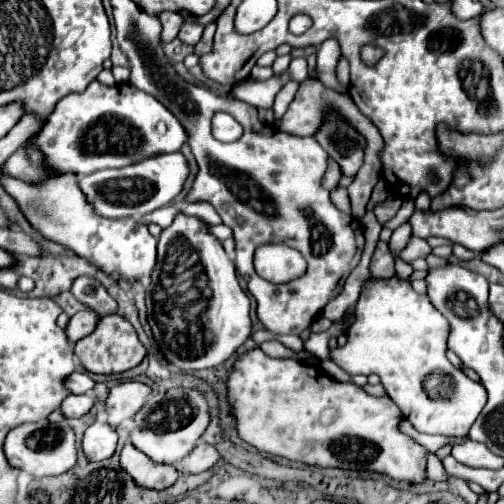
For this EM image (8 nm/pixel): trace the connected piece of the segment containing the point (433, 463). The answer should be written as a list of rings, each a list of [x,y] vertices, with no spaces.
[[[428,452],[428,456],[426,456],[426,478],[438,480],[438,482],[447,481],[444,466],[442,466],[442,462],[438,460],[438,456],[434,452]]]

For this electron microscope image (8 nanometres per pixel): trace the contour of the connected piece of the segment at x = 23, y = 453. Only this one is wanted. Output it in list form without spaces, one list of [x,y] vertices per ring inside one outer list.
[[[46,420],[28,422],[28,424],[20,424],[20,426],[12,428],[6,436],[4,452],[6,452],[6,458],[12,466],[30,472],[34,478],[64,474],[78,460],[76,438],[74,438],[72,428],[66,426],[66,424],[52,424],[52,422],[46,422]]]

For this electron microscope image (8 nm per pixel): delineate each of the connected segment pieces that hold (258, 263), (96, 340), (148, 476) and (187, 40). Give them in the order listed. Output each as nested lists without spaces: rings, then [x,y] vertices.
[[[264,244],[254,252],[256,274],[274,284],[286,284],[304,276],[304,256],[286,244]]]
[[[114,312],[114,314],[102,316],[96,330],[88,338],[82,338],[82,340],[76,342],[76,356],[80,358],[80,362],[84,364],[84,368],[88,372],[94,372],[94,374],[120,374],[120,372],[126,372],[130,368],[136,368],[144,360],[146,348],[138,340],[136,330],[132,328],[132,324],[124,316]]]
[[[126,442],[122,448],[120,464],[140,486],[150,490],[170,488],[180,474],[172,464],[156,464],[154,460],[148,460],[148,456],[136,450],[130,442]]]
[[[180,12],[180,14],[184,16],[184,26],[180,28],[178,38],[180,38],[184,44],[190,44],[190,46],[198,44],[198,40],[202,38],[202,24],[198,24],[196,18],[190,16],[190,14],[186,14],[186,12]]]

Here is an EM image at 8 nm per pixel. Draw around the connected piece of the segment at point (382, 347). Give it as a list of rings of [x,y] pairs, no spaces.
[[[370,278],[356,304],[356,322],[348,328],[348,342],[344,348],[332,350],[332,360],[354,374],[376,374],[380,376],[386,394],[400,408],[402,416],[418,430],[426,434],[444,434],[444,436],[468,436],[470,426],[486,404],[486,390],[482,384],[470,380],[462,370],[454,368],[446,358],[446,338],[448,338],[448,320],[432,306],[428,296],[416,294],[410,282],[396,278],[376,280]]]

